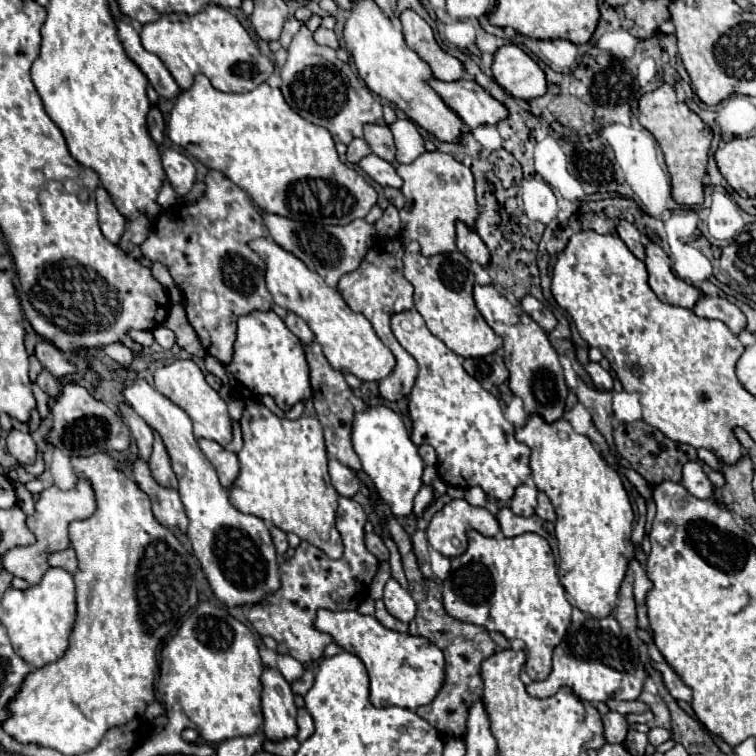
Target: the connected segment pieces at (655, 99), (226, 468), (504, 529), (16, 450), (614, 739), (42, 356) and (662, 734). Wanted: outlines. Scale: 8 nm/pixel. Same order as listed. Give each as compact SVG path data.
M663 83L659 89L639 99L639 123L657 139L671 175L671 197L679 205L703 203L703 175L707 173L707 153L713 139L711 129L675 97L675 89Z
M199 439L199 447L203 451L203 455L211 461L211 465L215 467L217 475L219 475L219 481L225 489L231 487L231 483L237 479L239 475L239 459L235 453L227 451L225 447L221 447L219 443L215 441L209 441L209 439Z
M507 505L499 509L497 521L499 521L501 533L503 533L505 537L517 537L517 535L529 533L529 531L539 533L539 531L541 531L541 525L543 525L543 519L541 519L541 517L537 517L537 515L519 517L519 515L515 515Z
M11 431L7 437L7 449L19 463L35 463L37 447L29 433L23 431Z
M609 711L607 715L603 715L603 735L607 743L623 743L627 731L629 725L621 713Z
M47 341L37 343L35 355L37 355L39 363L43 365L43 369L47 369L55 379L61 379L61 377L65 377L65 375L75 371L73 365L61 355L61 351L55 345L47 343Z
M653 727L651 731L649 731L649 743L651 745L661 745L661 743L665 743L665 741L669 741L671 739L671 733L667 731L667 729L661 729L661 727Z

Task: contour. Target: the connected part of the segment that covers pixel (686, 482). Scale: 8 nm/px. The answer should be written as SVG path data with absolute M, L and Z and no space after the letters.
M685 463L683 467L683 477L681 477L681 485L697 499L711 499L713 495L713 485L707 479L707 475L703 473L699 463Z

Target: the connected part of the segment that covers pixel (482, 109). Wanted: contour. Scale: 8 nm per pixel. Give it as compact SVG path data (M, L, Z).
M429 79L427 83L469 129L475 129L479 125L495 125L507 115L507 109L475 81L459 79L445 83L439 79Z

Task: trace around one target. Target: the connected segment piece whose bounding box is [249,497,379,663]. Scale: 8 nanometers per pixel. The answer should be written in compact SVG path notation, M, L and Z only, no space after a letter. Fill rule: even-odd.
M339 497L337 529L345 545L343 557L337 561L327 559L323 551L309 545L307 541L301 541L301 545L295 549L295 555L289 561L279 563L281 587L265 595L263 601L251 605L249 623L259 635L263 637L269 635L277 641L277 653L287 653L301 663L319 659L323 655L323 649L333 639L313 627L317 609L321 607L331 609L331 611L357 609L359 603L367 597L369 585L373 577L377 575L379 561L365 547L365 541L363 541L365 521L367 521L367 515L357 501L349 497Z

